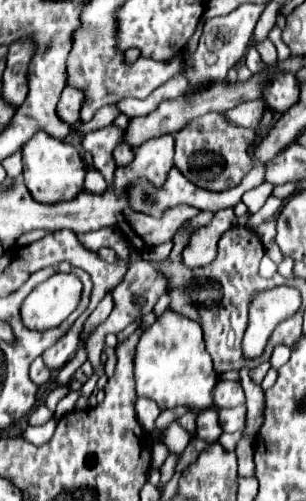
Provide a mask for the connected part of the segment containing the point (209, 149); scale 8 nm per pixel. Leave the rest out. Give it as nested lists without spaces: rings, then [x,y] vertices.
[[[206,113],[198,117],[198,125],[190,123],[176,135],[176,167],[180,173],[208,191],[226,191],[236,187],[242,177],[252,169],[252,151],[256,145],[256,131],[230,123],[220,113]]]

